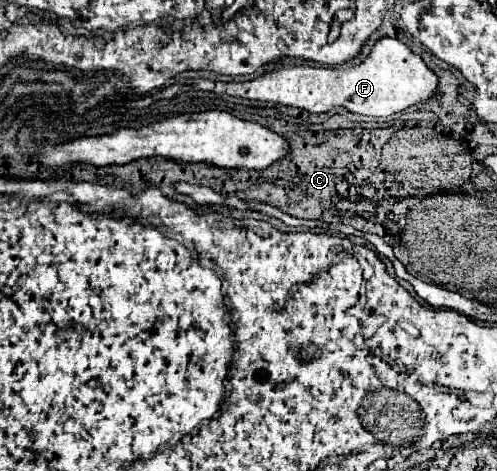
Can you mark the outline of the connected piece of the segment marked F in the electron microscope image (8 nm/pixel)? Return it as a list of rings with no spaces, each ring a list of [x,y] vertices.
[[[381,37],[375,41],[367,59],[351,67],[311,67],[285,65],[263,73],[251,81],[219,83],[221,93],[245,97],[253,101],[271,101],[299,107],[311,113],[323,113],[331,107],[345,107],[353,113],[371,117],[389,117],[419,101],[427,101],[437,91],[437,75],[399,39]]]

